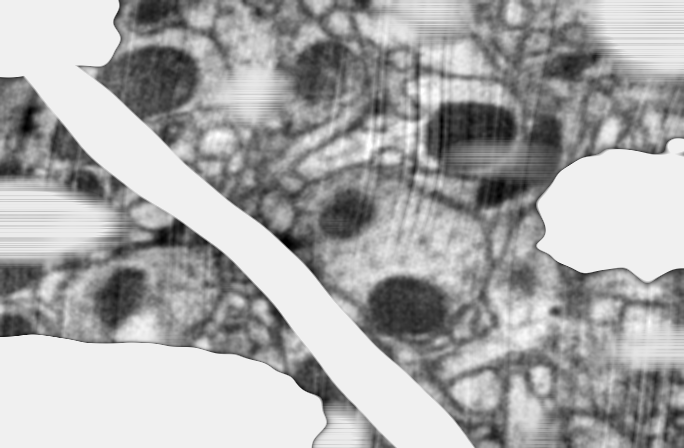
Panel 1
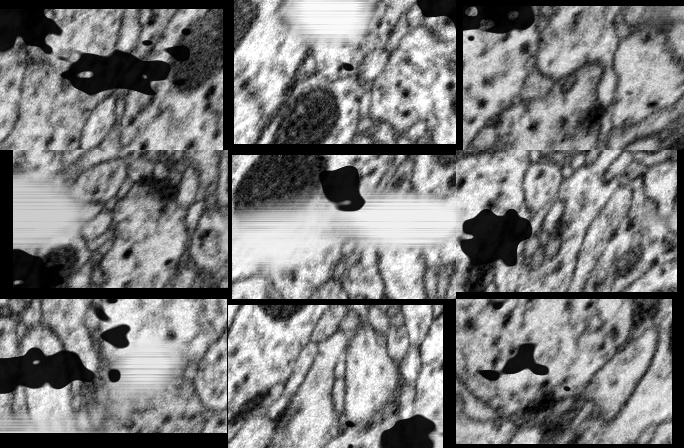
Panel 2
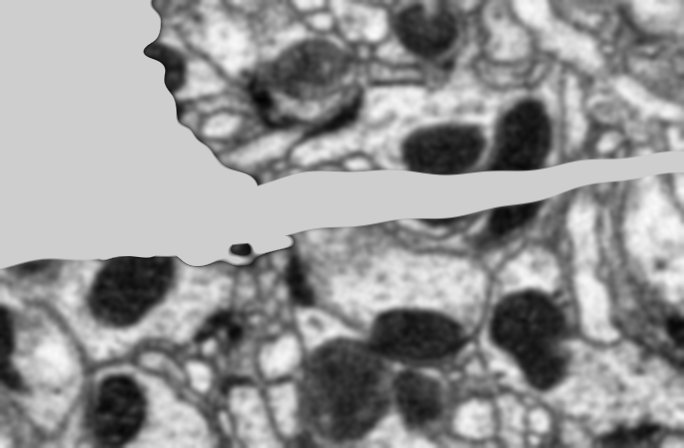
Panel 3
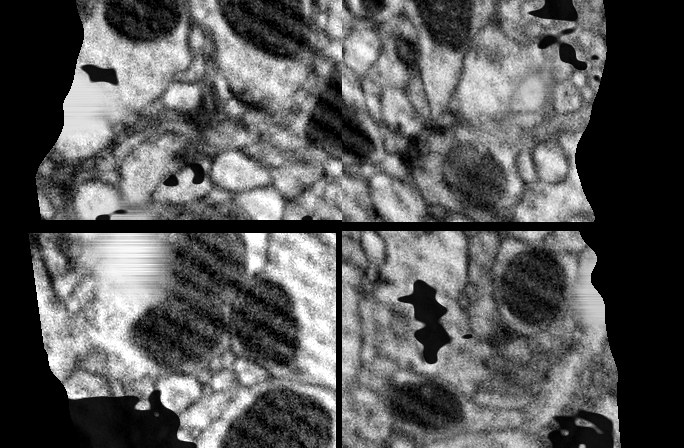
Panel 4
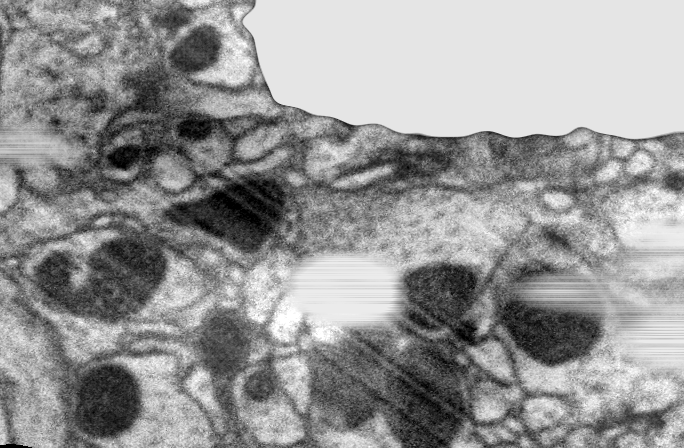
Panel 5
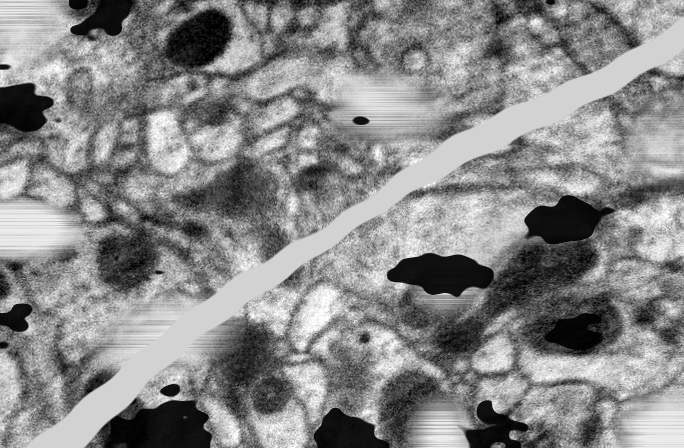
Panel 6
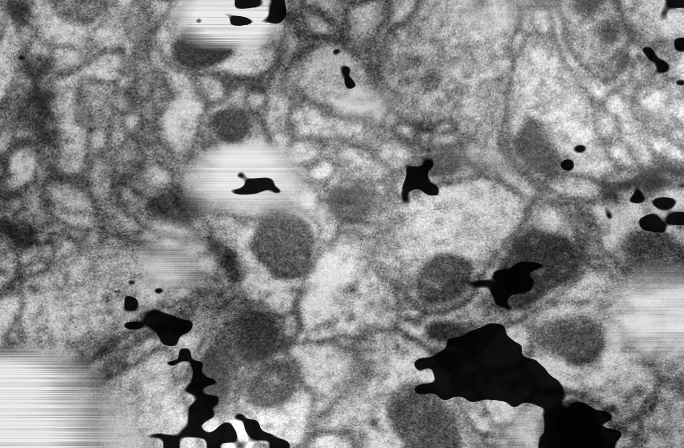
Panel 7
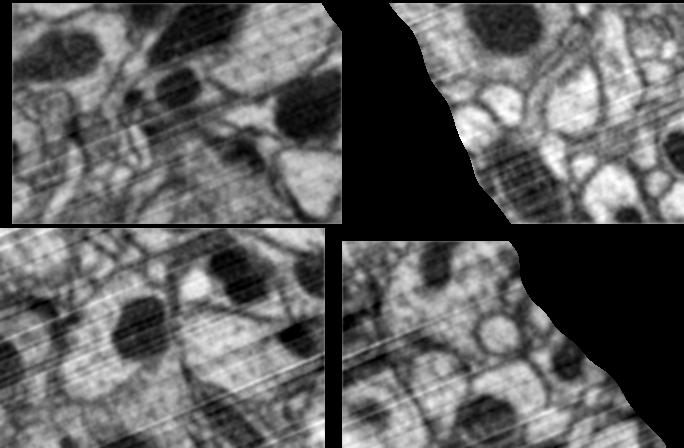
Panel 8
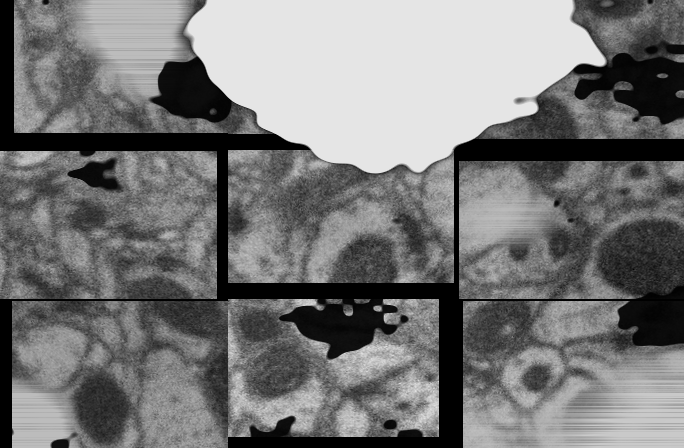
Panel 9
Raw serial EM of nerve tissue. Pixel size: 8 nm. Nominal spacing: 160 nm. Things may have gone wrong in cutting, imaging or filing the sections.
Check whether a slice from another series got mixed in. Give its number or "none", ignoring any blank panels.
2

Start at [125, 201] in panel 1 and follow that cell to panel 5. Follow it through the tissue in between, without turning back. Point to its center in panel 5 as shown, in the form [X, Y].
[209, 147]

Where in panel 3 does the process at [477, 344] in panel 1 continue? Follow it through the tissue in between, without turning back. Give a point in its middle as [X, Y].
[532, 348]

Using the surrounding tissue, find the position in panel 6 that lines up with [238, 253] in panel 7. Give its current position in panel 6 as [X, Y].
[223, 249]

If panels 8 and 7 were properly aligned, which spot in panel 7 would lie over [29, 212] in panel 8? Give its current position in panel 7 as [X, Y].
[165, 118]

